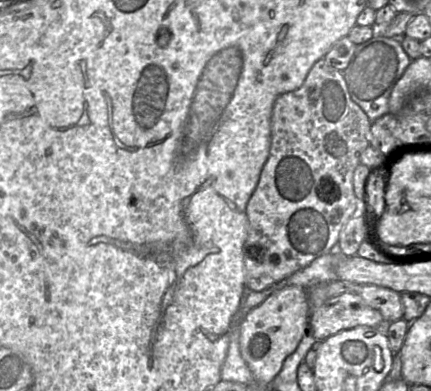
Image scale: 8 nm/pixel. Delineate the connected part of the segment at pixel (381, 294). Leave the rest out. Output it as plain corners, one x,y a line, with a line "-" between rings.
372,284
357,285
354,293
359,295
368,306
378,310
382,314
385,324
403,318
400,293

